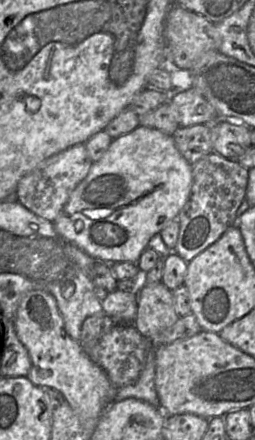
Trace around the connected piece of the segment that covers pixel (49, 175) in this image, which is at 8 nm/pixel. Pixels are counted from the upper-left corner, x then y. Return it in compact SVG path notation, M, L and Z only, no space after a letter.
M84 143L75 144L40 162L16 187L16 201L37 216L53 222L76 186L88 175L93 162Z

